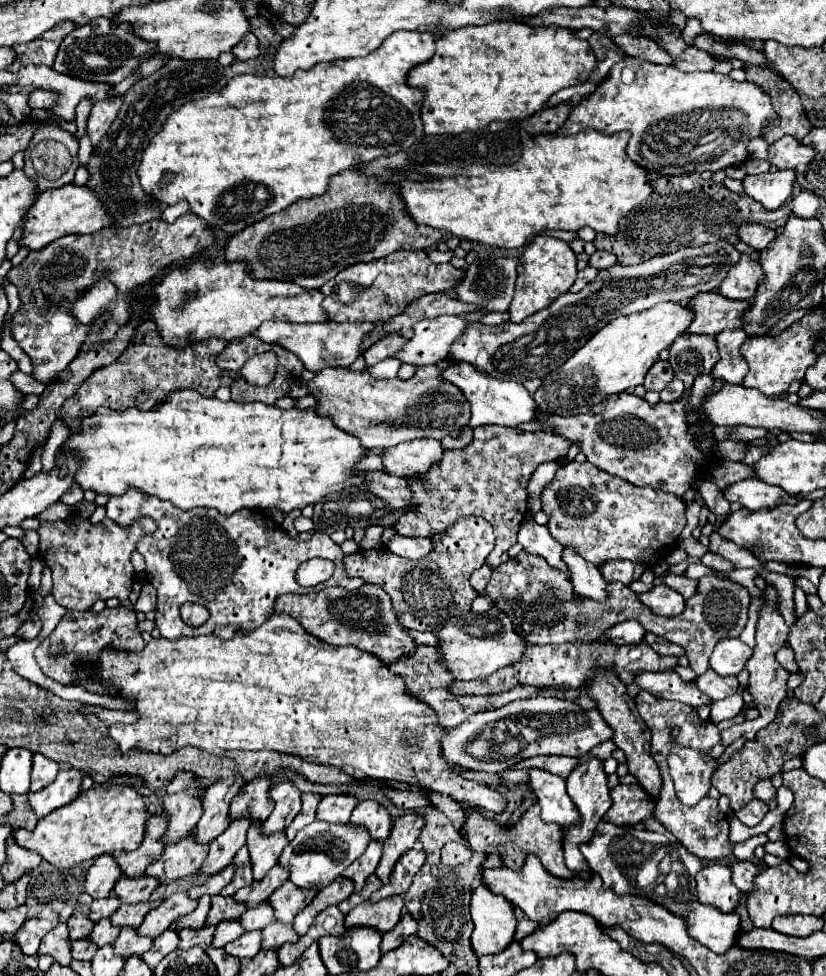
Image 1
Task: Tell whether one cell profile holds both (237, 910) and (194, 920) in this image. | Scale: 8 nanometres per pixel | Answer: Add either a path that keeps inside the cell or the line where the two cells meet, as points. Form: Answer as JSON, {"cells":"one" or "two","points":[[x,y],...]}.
{"cells":"two","points":[[207,925],[206,920],[211,908],[211,897]]}

